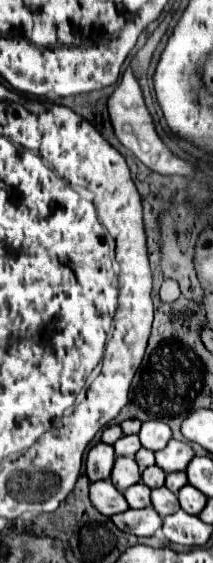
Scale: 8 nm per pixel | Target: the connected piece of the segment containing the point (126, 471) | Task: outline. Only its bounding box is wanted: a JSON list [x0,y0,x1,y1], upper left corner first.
[111,458,141,492]

